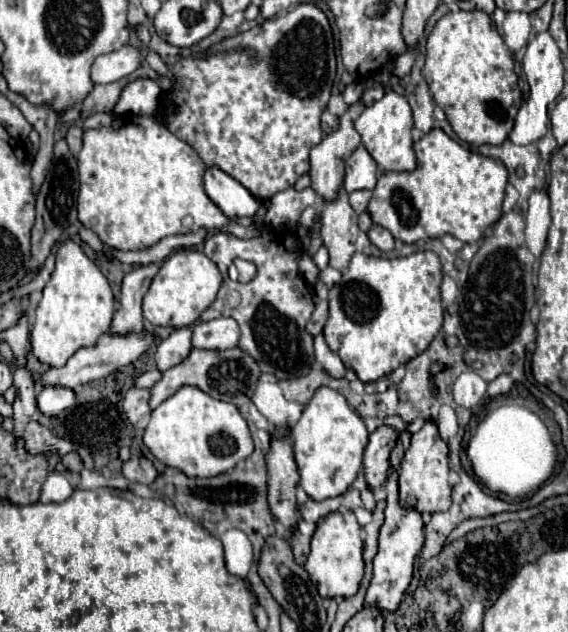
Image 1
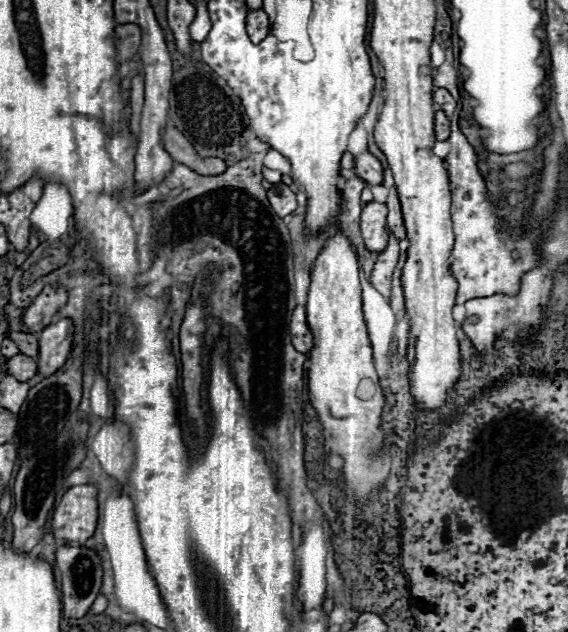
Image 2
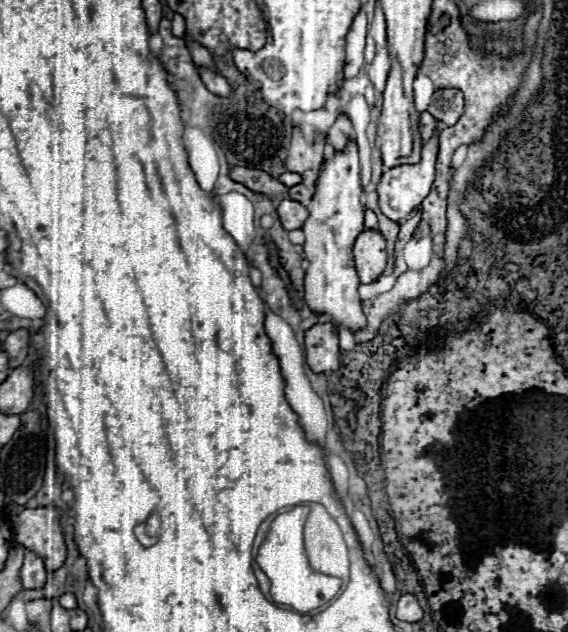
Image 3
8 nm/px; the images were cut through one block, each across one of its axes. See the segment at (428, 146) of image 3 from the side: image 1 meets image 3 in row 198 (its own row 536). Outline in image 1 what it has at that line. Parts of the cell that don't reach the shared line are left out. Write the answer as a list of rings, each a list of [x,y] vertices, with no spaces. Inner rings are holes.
[[[392,470],[392,474],[388,476],[386,490],[388,490],[388,506],[384,510],[386,520],[384,520],[384,526],[380,528],[378,554],[374,558],[374,578],[366,592],[366,606],[376,606],[380,610],[394,612],[394,610],[398,610],[404,590],[410,584],[410,578],[414,572],[414,558],[418,556],[418,552],[424,544],[424,522],[422,522],[420,512],[406,510],[398,504],[398,500],[396,500],[398,472],[396,470]]]

